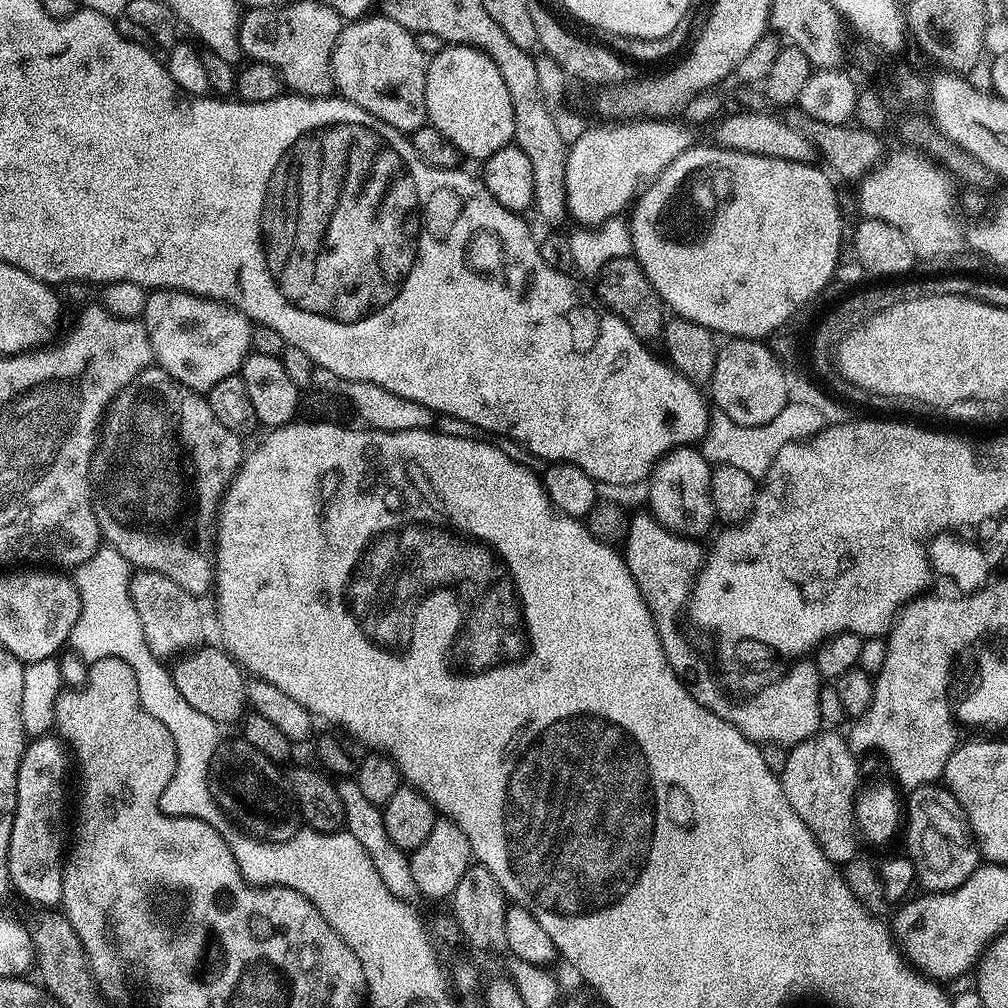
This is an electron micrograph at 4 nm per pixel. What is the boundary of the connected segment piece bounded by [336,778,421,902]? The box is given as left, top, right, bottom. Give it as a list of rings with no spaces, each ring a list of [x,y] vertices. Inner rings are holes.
[[[344,778],[336,784],[338,798],[342,798],[344,803],[344,828],[358,842],[362,842],[362,850],[374,862],[374,870],[378,870],[378,878],[382,878],[382,886],[394,894],[394,898],[416,902],[421,899],[418,886],[414,886],[414,874],[410,870],[409,853],[404,852],[394,842],[390,842],[390,834],[386,834],[386,822],[381,805],[370,802],[362,795],[362,790],[358,790],[355,779]]]

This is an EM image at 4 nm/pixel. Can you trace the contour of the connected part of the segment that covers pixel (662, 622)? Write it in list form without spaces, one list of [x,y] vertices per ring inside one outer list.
[[[645,514],[645,516],[633,515],[628,526],[628,536],[622,545],[622,555],[626,566],[630,570],[630,574],[634,578],[634,582],[638,582],[638,590],[642,594],[642,598],[646,602],[650,614],[654,618],[654,626],[660,635],[662,650],[666,654],[668,664],[674,670],[676,677],[682,682],[682,686],[686,686],[690,698],[694,698],[694,702],[698,702],[698,706],[706,706],[706,710],[710,710],[714,714],[718,714],[718,718],[730,722],[730,726],[734,726],[734,730],[741,732],[753,744],[759,744],[761,746],[781,744],[782,749],[788,750],[793,745],[819,733],[822,728],[820,715],[818,714],[818,698],[820,697],[822,681],[816,665],[808,658],[797,660],[770,687],[764,688],[761,692],[749,695],[745,699],[748,700],[745,704],[731,704],[724,697],[723,690],[725,691],[725,689],[719,683],[716,685],[711,680],[713,669],[710,667],[710,664],[710,669],[708,669],[707,662],[684,641],[684,636],[680,633],[680,616],[682,620],[682,613],[685,611],[694,583],[694,573],[702,563],[702,548],[700,552],[700,548],[696,544],[699,543],[695,539],[687,536],[678,536],[668,528],[663,528],[656,520],[656,517],[651,514]]]

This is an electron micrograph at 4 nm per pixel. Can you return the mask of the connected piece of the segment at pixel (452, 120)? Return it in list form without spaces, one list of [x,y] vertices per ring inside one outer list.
[[[446,46],[429,59],[426,110],[430,123],[458,146],[461,157],[483,162],[513,143],[514,106],[510,106],[510,90],[506,90],[498,66],[477,48]]]

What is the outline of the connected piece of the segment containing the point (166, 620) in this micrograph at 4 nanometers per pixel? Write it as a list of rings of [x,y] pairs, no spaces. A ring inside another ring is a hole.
[[[137,571],[132,577],[132,601],[142,622],[146,646],[159,658],[179,657],[201,647],[204,636],[204,616],[200,613],[201,601],[190,595],[178,582],[170,582],[166,574]]]

